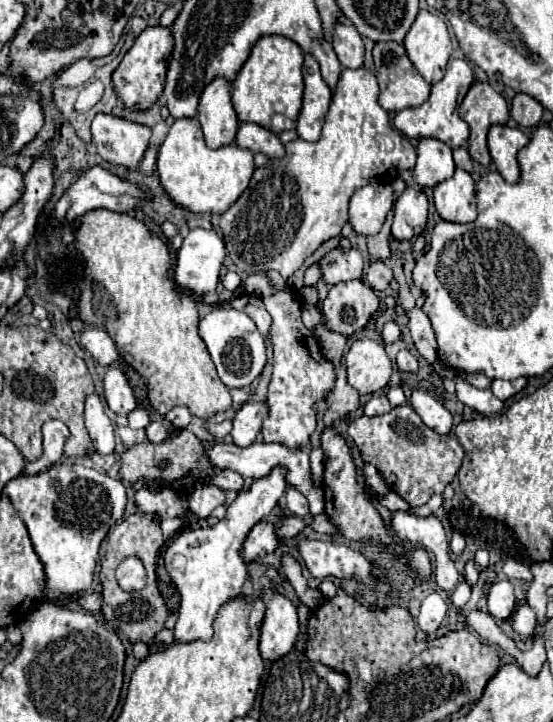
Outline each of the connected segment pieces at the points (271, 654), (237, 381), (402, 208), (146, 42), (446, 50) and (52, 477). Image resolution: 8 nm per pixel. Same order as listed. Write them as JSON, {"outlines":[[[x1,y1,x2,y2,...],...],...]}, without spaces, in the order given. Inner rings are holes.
{"outlines":[[[274,588,262,592,262,602,266,604,266,616,260,628,260,656,264,660,278,660,296,644,296,606]],[[214,306,214,310,200,320,198,330,216,364,220,380,228,388,244,388,260,376,266,364,266,342,248,314,226,306]],[[406,188,394,204,391,236,399,241,409,241,418,236,428,218,428,198,416,188]],[[162,26,146,28,134,40,134,46,126,52,118,68,112,72,114,92,124,102,126,108,146,110,150,108,150,104,156,104,160,100,164,84,166,84,166,64,172,52,172,44,174,44,174,38,170,28,162,28]],[[420,10,404,38,404,46,408,58,426,82,436,84,442,80,452,54,452,40,446,22,440,16]],[[56,464,34,476,16,476,10,484,6,484,4,492,26,524,32,548,42,560,46,602,56,602,56,598,64,594,74,596,86,592,92,584,100,542,110,526,124,514,124,482,82,464]]]}

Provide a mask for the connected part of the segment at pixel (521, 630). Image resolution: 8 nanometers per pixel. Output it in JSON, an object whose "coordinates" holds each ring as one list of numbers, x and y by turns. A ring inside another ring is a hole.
{"coordinates":[[528,604,518,606,512,616,512,626,514,626,514,632,518,632,520,636,532,636,534,626,536,626,534,610]]}

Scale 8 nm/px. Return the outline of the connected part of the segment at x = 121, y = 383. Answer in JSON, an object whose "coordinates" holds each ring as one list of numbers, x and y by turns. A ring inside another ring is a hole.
{"coordinates":[[110,368,104,378,104,396,110,410,118,416,128,416,138,404,134,392,120,368]]}

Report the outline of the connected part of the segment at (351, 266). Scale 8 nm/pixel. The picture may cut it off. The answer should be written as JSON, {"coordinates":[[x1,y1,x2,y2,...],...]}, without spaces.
{"coordinates":[[334,248,320,260,320,264,322,264,324,280,328,284,338,284,338,282,348,282,348,280,360,278,364,260,356,248,352,248,348,252]]}

